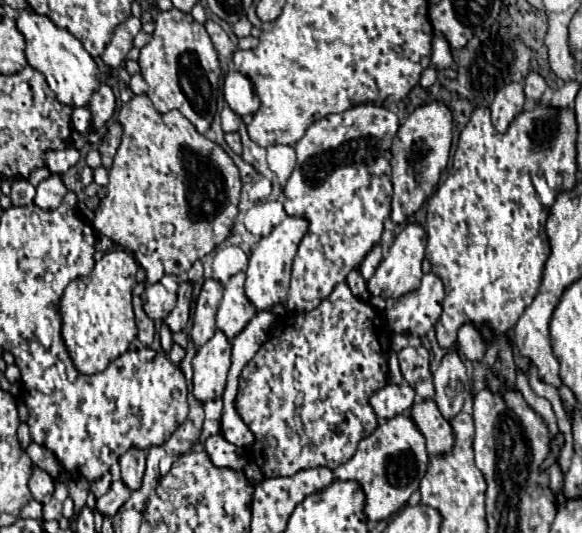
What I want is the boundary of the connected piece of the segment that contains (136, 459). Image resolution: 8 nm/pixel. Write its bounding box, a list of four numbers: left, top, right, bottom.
[119,449,147,491]

